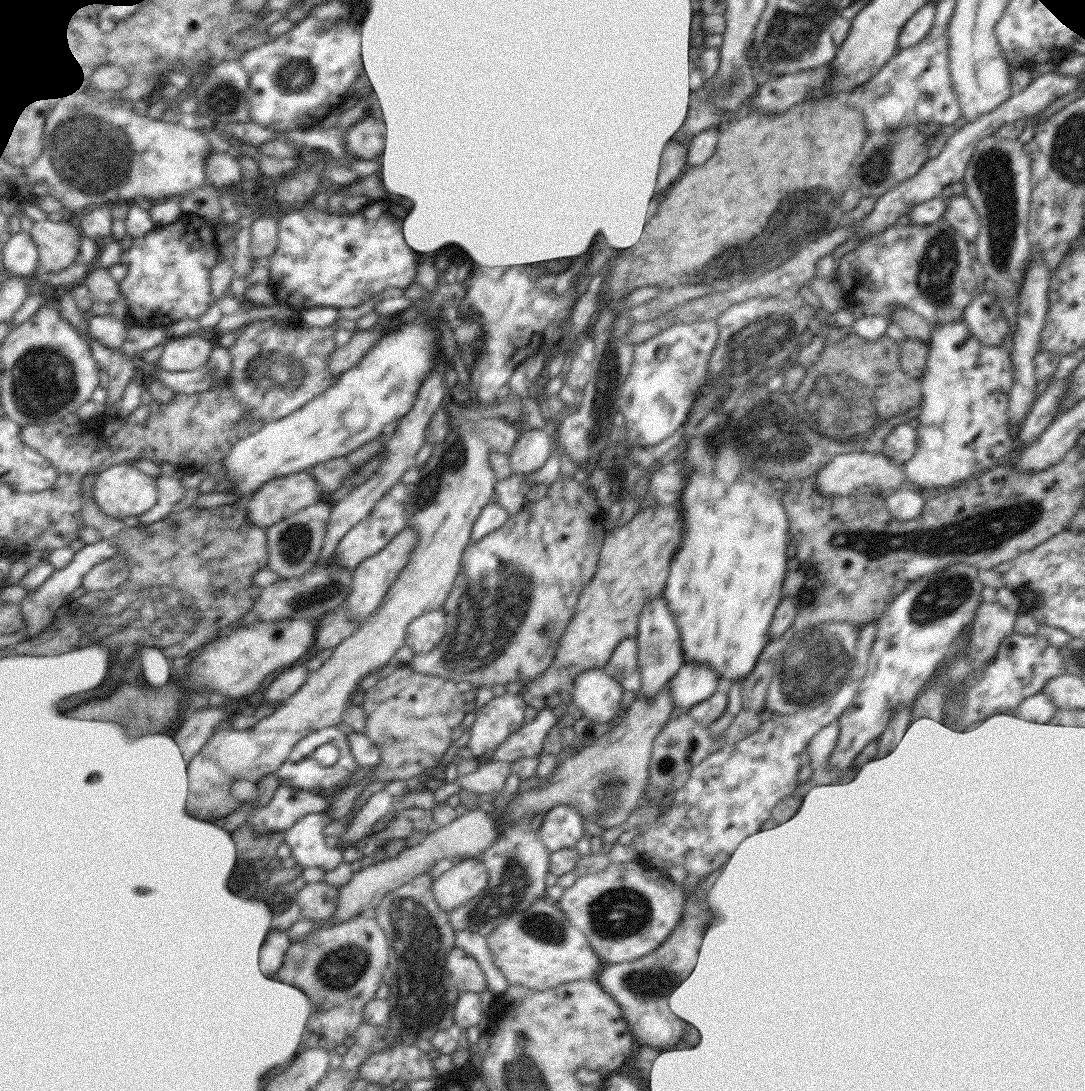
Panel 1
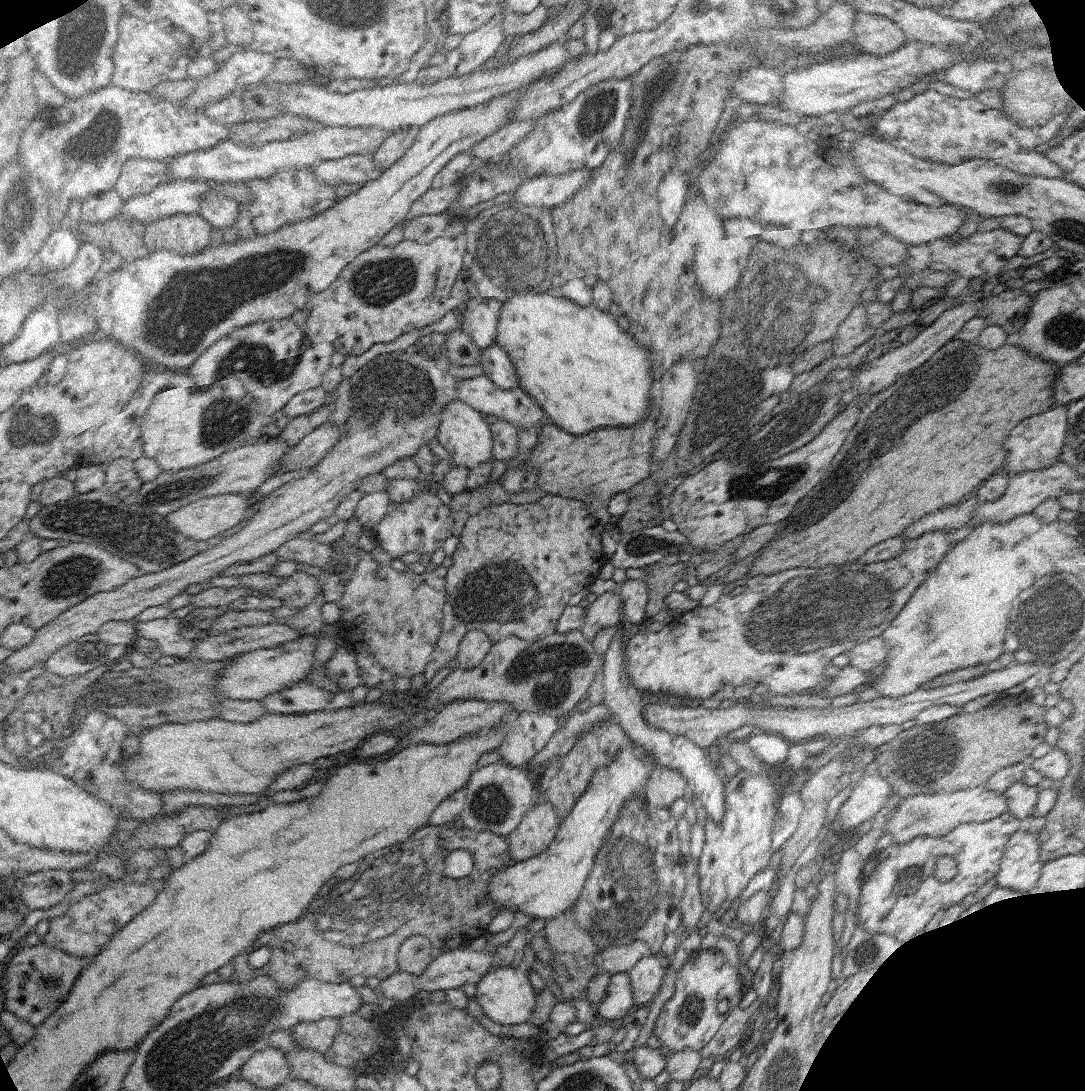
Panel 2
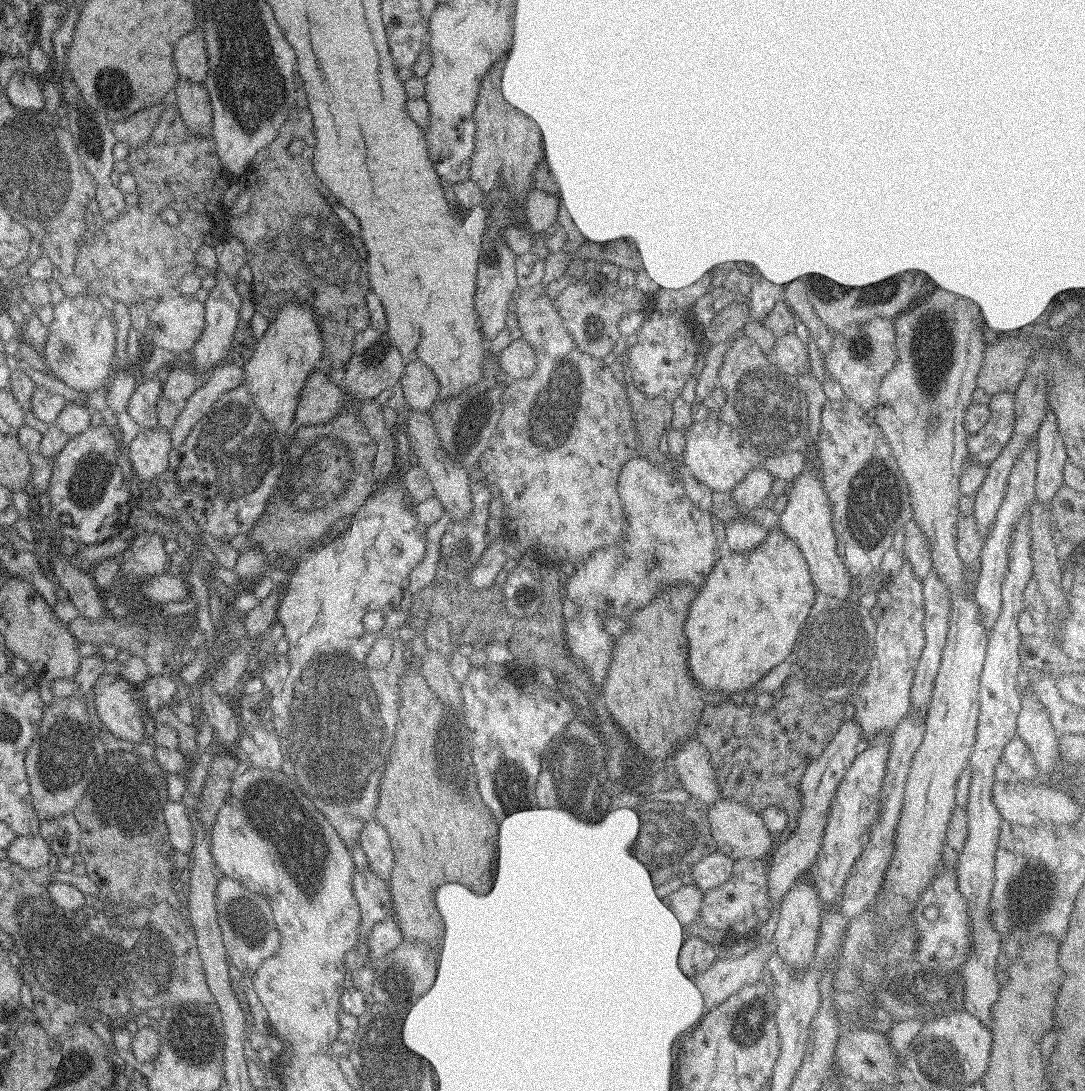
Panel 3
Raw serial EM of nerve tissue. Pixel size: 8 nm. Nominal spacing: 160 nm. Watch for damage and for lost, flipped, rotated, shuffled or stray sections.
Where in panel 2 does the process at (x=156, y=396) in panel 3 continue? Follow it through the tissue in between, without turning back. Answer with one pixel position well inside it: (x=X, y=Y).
(x=619, y=998)

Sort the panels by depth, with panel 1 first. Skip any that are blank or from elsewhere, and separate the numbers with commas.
1, 2, 3

